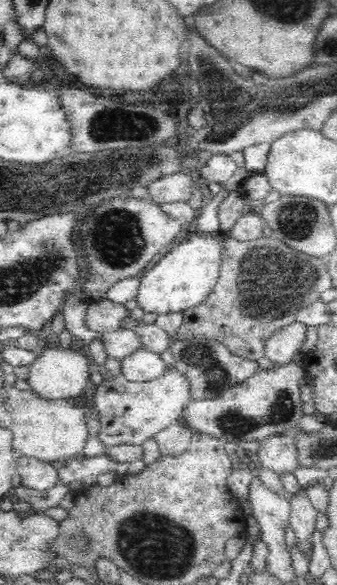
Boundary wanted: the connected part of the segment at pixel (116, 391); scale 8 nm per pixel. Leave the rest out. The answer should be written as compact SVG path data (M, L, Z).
M168 367L159 378L147 382L128 381L123 374L109 377L96 388L95 409L99 415L99 438L105 448L121 444L142 445L170 424L183 418L185 408L191 402L190 382L174 367Z

